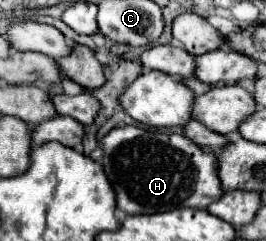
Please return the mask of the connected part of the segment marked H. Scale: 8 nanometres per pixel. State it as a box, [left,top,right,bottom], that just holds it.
[101,126,223,214]

